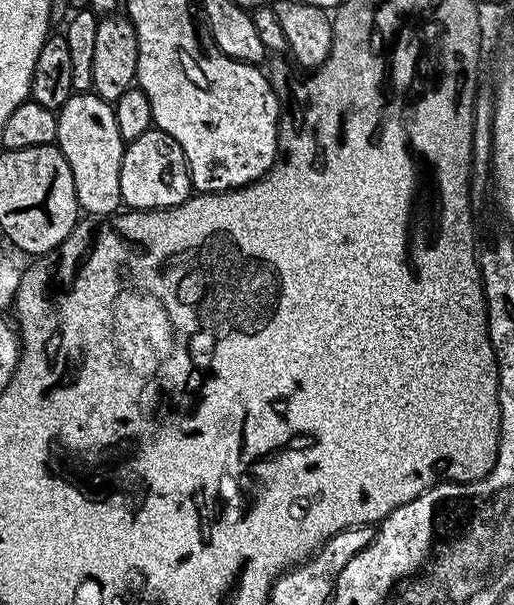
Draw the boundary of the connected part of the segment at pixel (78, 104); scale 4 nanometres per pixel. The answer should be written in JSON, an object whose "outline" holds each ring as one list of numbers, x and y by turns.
{"outline":[[93,91,89,93,74,93,57,110,58,114,58,150,68,159,68,167,72,167,72,179,76,183,76,199,79,210,91,218,105,218,119,212,122,205,120,195,120,163,124,142,120,135,120,127,116,127,116,115,113,104,97,96]]}

